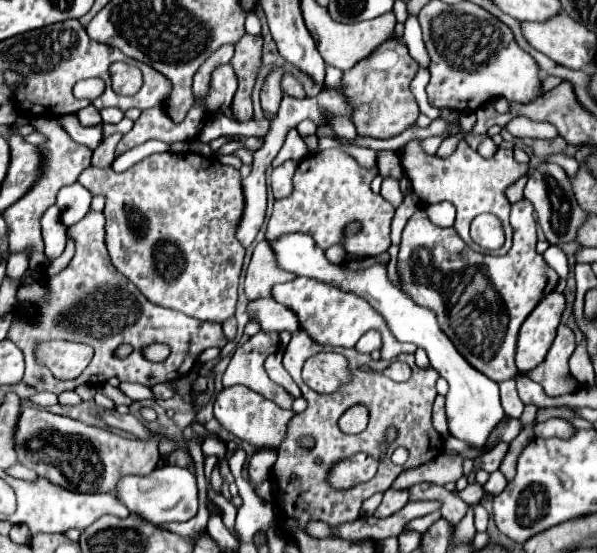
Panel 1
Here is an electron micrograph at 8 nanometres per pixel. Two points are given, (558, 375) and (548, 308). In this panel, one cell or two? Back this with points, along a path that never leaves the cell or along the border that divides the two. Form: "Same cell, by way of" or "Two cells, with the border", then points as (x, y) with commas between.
Two cells, with the border (527, 374), (544, 361), (546, 352), (548, 352), (552, 342), (555, 340), (556, 330), (560, 324)

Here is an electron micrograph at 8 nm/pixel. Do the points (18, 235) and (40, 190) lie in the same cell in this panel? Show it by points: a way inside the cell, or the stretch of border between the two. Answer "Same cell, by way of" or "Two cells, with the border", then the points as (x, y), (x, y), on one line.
Same cell, by way of (26, 214)

